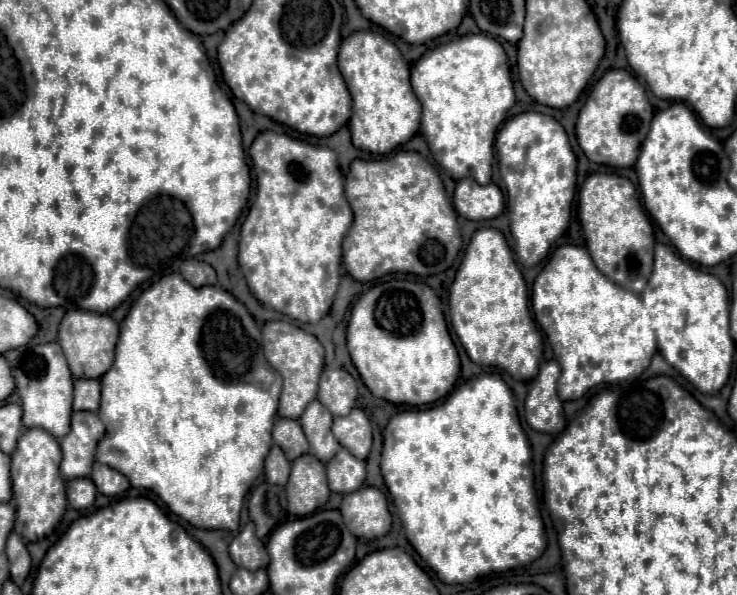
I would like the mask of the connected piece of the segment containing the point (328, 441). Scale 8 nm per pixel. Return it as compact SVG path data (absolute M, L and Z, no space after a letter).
M314 399L304 409L304 413L298 421L302 423L302 429L310 443L310 455L322 459L322 463L330 461L340 449L340 443L332 435L334 417L330 415L330 411L326 411L326 407L322 407L322 403L318 403L318 399Z

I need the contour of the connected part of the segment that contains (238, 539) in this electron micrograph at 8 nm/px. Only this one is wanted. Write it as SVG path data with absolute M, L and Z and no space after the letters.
M252 521L246 523L246 527L230 543L230 557L238 567L244 567L248 571L256 571L268 565L264 543L254 535Z

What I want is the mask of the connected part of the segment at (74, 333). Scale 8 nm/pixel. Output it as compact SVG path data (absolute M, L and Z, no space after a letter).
M82 309L66 311L58 329L58 343L76 379L78 377L100 379L100 375L104 375L110 369L110 363L114 361L116 341L118 341L118 323L110 315L100 315L92 311L82 311Z

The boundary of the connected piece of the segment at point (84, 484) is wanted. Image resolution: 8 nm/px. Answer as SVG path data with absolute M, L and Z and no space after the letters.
M70 479L66 481L66 495L68 495L70 507L86 509L94 503L96 487L90 479Z

